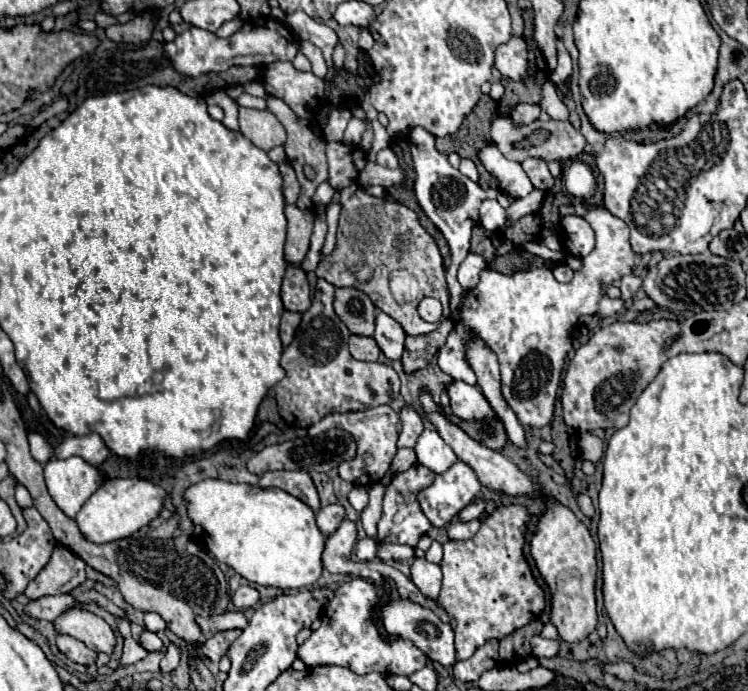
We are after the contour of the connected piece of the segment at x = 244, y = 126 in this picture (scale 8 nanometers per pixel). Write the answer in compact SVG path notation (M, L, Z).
M239 108L239 126L241 134L261 150L285 144L285 128L269 110Z

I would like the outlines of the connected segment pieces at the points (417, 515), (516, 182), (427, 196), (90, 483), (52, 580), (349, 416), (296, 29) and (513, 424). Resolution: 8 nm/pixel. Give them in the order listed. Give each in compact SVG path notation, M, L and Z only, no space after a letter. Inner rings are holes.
M413 464L409 470L393 476L391 484L387 486L385 498L383 498L381 520L377 522L377 540L381 544L383 542L385 544L407 544L407 546L415 548L419 538L433 528L417 504L417 492L421 488L427 488L429 484L433 484L433 480L435 480L435 474L421 464Z
M487 144L479 150L479 160L485 170L499 180L501 192L511 194L513 198L523 198L523 188L531 188L531 182L525 176L521 164L507 160L493 144Z
M415 126L409 130L407 134L409 140L409 150L411 150L411 158L413 158L413 172L415 172L415 198L419 202L419 206L423 208L423 212L427 214L427 218L441 230L441 234L445 236L449 250L451 250L451 264L445 272L447 278L447 286L449 286L449 306L451 306L451 318L455 322L461 320L461 304L465 298L465 290L461 288L461 284L457 282L457 268L459 264L465 260L465 256L469 254L469 240L471 240L471 230L479 220L479 206L483 200L491 198L487 190L483 190L479 184L471 182L467 176L463 176L459 170L455 170L449 160L447 154L437 152L435 148L435 138L421 126Z
M81 458L49 460L45 464L45 482L55 504L75 518L85 500L103 484L103 474Z
M57 544L49 564L27 584L25 596L29 600L41 596L67 594L85 582L85 562L69 548Z
M389 404L359 410L359 412L329 414L323 420L319 420L317 424L313 424L311 428L308 428L308 434L315 437L317 434L325 432L325 430L331 430L331 428L343 428L349 434L353 434L355 440L357 440L357 456L353 460L347 460L347 462L339 464L339 476L343 480L347 480L351 484L357 484L357 486L361 486L361 484L371 486L371 484L379 482L389 472L391 460L397 452L397 436L399 436L399 430L401 430L399 414Z
M295 12L295 14L289 14L287 16L287 26L291 28L291 32L295 36L299 36L301 40L309 40L313 42L315 46L321 48L325 60L327 60L327 66L329 66L329 72L327 72L327 80L335 76L335 68L333 68L333 60L331 60L331 54L333 54L333 48L337 44L337 34L325 26L323 22L317 22L313 20L311 16L307 16L305 12Z
M473 336L471 340L467 340L465 358L477 376L477 386L481 388L483 396L487 398L495 414L503 420L509 440L517 448L527 448L525 428L521 426L515 412L509 408L509 404L501 396L501 376L499 376L499 364L497 364L495 352L481 338Z

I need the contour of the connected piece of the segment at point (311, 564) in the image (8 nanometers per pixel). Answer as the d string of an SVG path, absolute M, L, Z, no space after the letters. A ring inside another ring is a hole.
M208 478L189 486L183 494L195 536L219 562L231 566L253 584L299 590L321 576L325 538L315 524L313 510L279 488L231 484Z

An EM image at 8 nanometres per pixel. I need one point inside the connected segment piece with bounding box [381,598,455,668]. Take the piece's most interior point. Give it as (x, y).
(401, 617)

